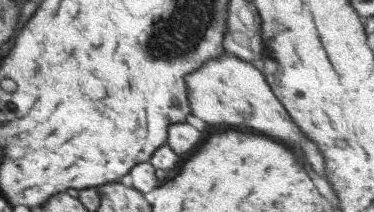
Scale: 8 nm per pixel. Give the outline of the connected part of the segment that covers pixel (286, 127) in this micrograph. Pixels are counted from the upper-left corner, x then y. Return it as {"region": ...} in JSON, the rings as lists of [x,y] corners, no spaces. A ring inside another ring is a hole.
{"region":[[[225,52],[224,56],[211,59],[196,72],[184,77],[184,80],[191,113],[212,127],[224,125],[226,129],[236,129],[238,125],[242,131],[268,135],[294,149],[300,149],[302,141],[308,141],[307,135],[302,133],[274,95],[257,65],[241,61]]]}

